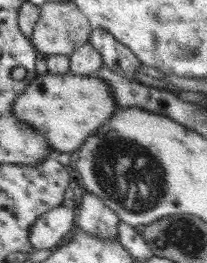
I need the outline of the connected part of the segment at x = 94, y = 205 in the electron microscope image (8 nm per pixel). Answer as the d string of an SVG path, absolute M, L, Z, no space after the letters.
M85 192L77 206L79 213L76 215L76 225L78 228L103 240L117 239L119 219L99 197Z

